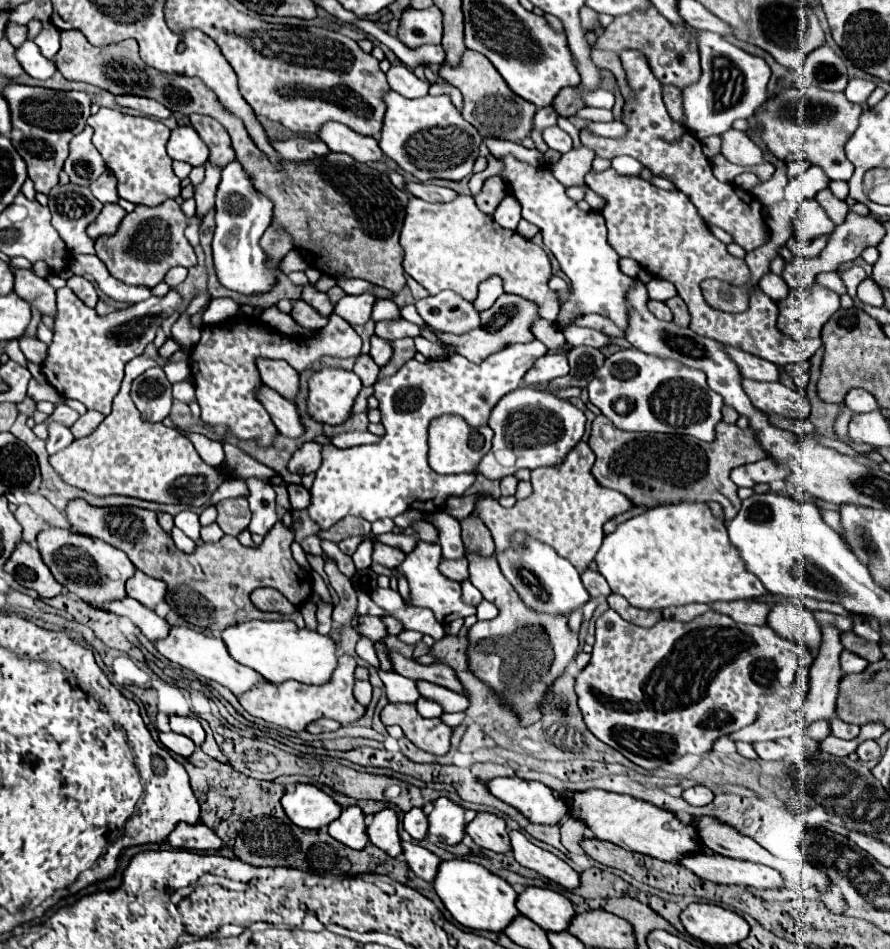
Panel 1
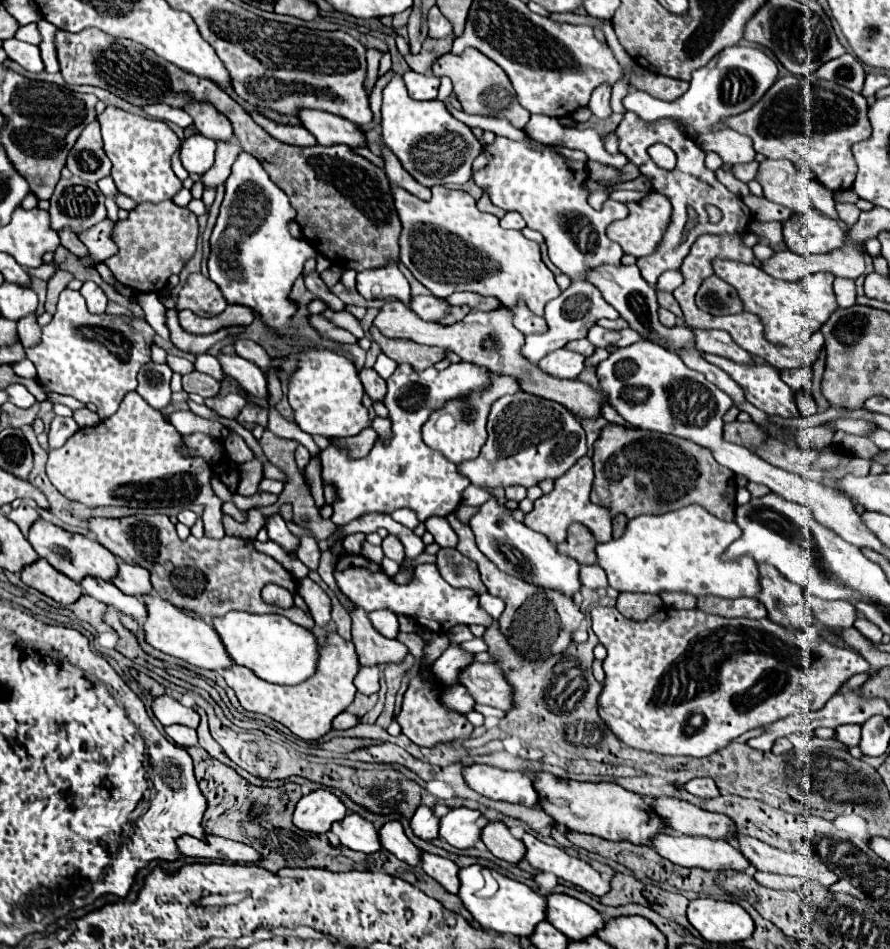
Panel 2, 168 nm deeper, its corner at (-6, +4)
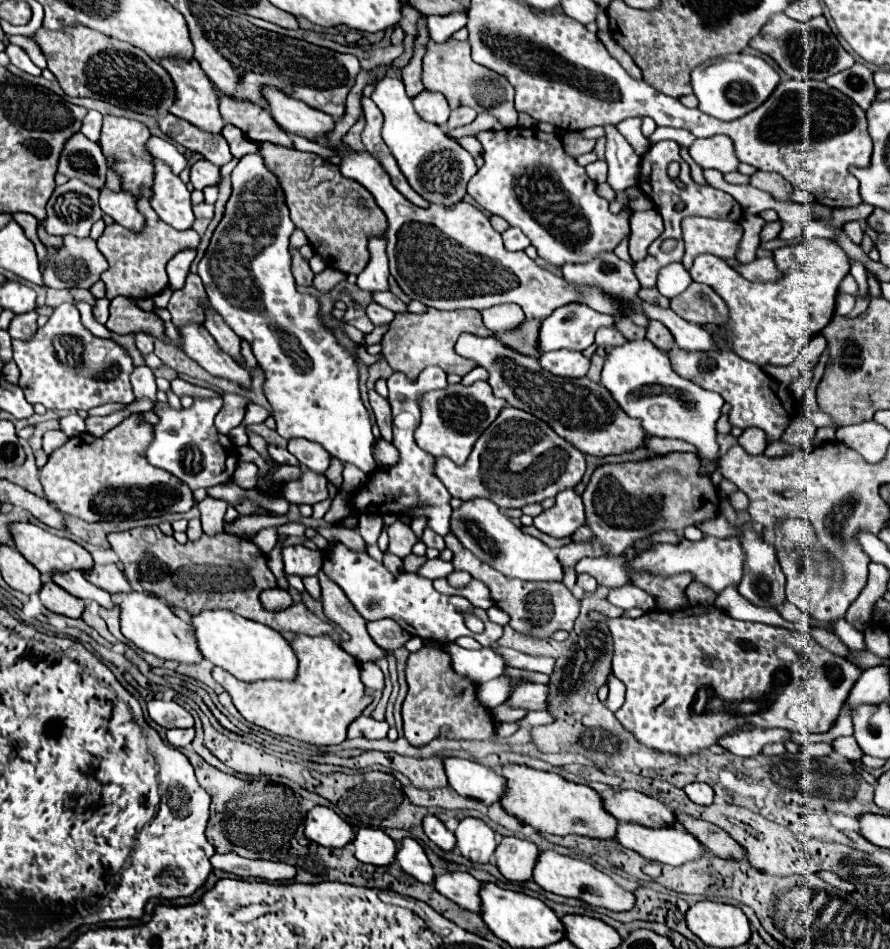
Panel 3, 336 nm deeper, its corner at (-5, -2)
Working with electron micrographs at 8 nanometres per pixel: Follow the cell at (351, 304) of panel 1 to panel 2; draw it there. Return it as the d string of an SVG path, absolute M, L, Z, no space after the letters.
M396 264L376 268L376 270L364 270L358 274L356 282L358 282L356 290L366 300L380 300L380 298L394 296L400 302L410 304L410 298L412 298L410 284Z

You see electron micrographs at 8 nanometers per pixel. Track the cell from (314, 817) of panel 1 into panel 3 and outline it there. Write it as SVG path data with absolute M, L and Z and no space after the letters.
M315 806L305 818L305 836L327 848L343 848L353 840L355 832L331 808Z

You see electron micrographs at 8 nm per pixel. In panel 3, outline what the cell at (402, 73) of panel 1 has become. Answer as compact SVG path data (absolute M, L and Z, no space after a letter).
M423 90L419 96L413 98L413 106L415 106L417 114L419 114L421 118L425 118L427 122L445 126L447 120L449 120L449 112L451 112L451 108L449 108L447 100L445 100L441 94Z

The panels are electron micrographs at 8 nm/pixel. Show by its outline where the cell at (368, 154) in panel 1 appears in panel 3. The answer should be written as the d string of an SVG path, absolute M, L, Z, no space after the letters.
M263 88L263 96L267 100L273 120L289 134L313 140L333 130L335 122L329 114L309 108L305 102L297 102L295 98L283 94L277 88Z

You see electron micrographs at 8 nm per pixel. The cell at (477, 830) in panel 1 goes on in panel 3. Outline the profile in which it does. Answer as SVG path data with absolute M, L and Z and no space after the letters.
M501 838L495 848L495 864L509 882L527 882L537 864L539 848L521 838Z

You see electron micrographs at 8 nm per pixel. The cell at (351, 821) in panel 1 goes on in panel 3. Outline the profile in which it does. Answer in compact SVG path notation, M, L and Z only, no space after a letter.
M363 828L357 832L355 840L355 858L373 864L373 866L387 866L395 860L397 844L391 840L383 830L377 828Z

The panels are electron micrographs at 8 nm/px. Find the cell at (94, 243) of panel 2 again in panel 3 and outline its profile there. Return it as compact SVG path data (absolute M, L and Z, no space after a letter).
M65 236L55 254L47 256L43 280L49 288L91 288L107 266L95 240Z

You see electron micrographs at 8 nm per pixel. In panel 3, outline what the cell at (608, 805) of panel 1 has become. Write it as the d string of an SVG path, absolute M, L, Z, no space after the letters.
M505 764L501 774L507 780L505 796L501 796L501 806L509 816L517 816L523 824L533 826L541 834L579 834L589 838L609 840L615 836L617 820L605 812L601 796L589 786L575 784L553 772L539 772L523 764Z

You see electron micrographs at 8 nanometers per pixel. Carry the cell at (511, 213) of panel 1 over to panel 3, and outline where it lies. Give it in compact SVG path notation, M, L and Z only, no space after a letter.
M509 228L503 232L503 244L507 250L517 252L517 250L525 250L529 246L529 238L519 228Z

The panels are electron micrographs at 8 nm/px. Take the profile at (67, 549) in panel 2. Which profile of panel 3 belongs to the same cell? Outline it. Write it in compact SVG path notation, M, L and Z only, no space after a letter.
M13 522L9 524L9 532L13 536L13 542L17 546L17 550L27 558L27 562L31 562L43 576L43 580L49 580L53 572L69 572L69 570L89 570L93 568L93 560L91 554L79 546L77 542L69 540L69 538L59 538L31 522Z

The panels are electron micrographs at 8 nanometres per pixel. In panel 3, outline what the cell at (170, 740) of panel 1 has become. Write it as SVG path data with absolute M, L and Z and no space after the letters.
M187 728L187 730L167 730L167 738L169 742L175 746L175 748L185 748L191 744L195 736L195 730L193 728Z

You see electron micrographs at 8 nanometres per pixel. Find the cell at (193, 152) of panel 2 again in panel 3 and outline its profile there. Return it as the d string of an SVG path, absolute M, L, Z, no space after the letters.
M199 160L191 166L191 184L197 190L203 190L207 186L217 186L219 182L221 182L219 168L209 160Z

